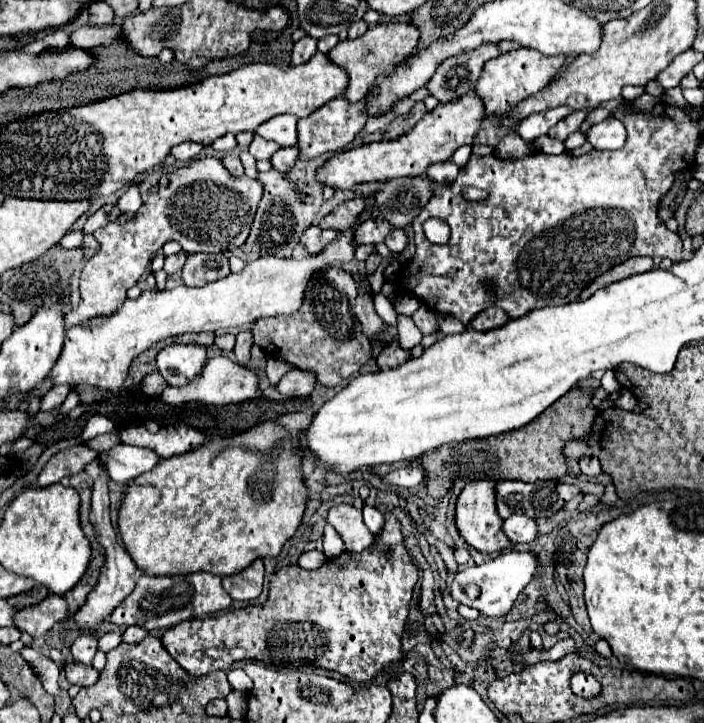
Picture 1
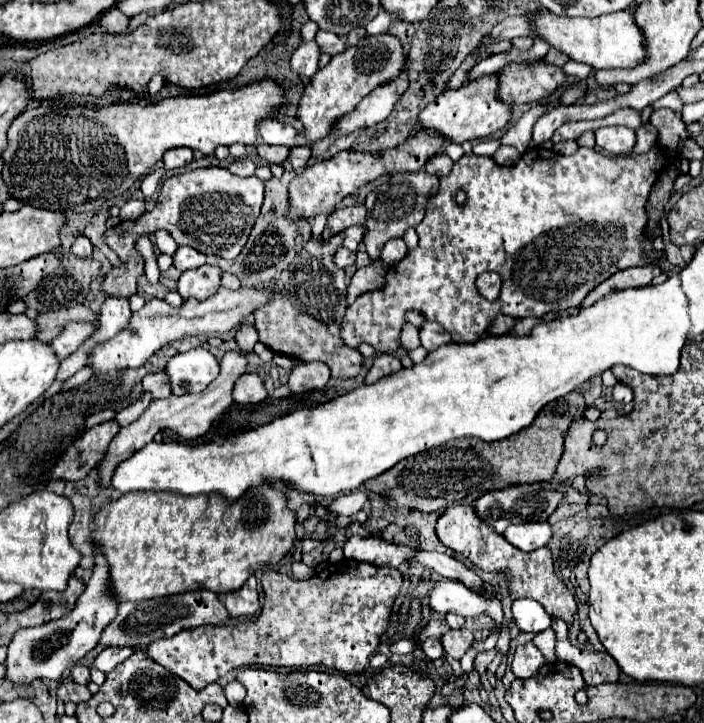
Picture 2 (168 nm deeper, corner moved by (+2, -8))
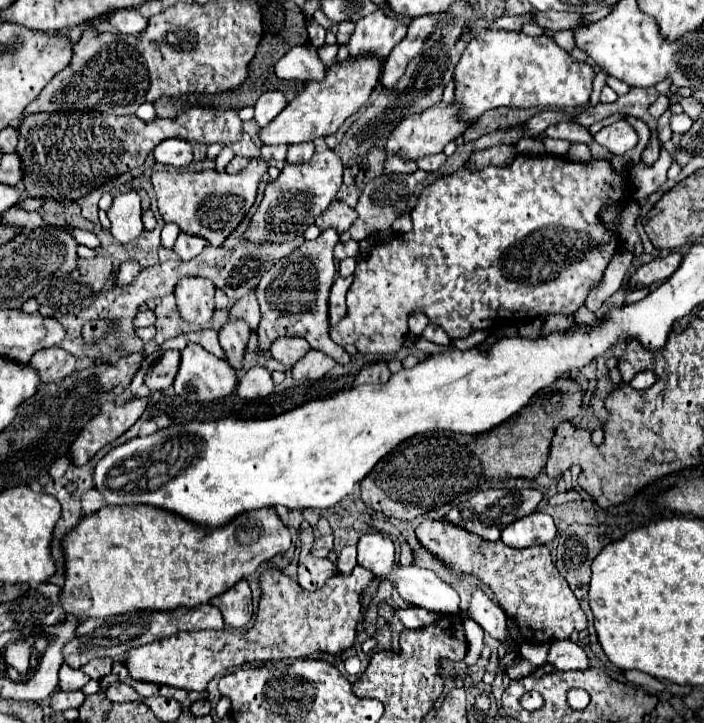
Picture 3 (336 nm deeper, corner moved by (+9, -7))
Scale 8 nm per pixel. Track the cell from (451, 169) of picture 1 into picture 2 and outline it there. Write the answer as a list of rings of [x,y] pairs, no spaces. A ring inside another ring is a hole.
[[[440,154],[440,156],[434,156],[434,158],[426,164],[426,172],[428,172],[428,174],[434,174],[434,176],[438,176],[438,178],[444,178],[444,176],[450,174],[452,166],[454,166],[454,162],[452,162],[446,154]]]

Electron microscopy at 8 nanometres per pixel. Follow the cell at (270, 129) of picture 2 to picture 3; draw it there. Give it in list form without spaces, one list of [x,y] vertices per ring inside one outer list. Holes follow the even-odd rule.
[[[267,91],[255,103],[255,121],[259,127],[265,127],[271,119],[275,119],[287,105],[287,99],[281,91]]]

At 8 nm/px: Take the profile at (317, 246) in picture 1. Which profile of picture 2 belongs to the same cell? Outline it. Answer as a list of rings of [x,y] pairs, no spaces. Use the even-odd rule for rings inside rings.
[[[338,248],[336,254],[334,254],[334,264],[338,268],[346,268],[346,266],[352,266],[356,260],[356,252],[348,252],[348,248]]]

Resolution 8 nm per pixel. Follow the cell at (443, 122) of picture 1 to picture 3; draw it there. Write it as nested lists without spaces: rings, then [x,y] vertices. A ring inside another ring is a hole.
[[[331,149],[315,153],[313,159],[307,163],[297,163],[297,165],[287,163],[281,175],[267,185],[265,197],[257,207],[257,211],[253,213],[247,231],[243,233],[243,241],[287,243],[293,237],[301,237],[305,229],[313,225],[315,219],[335,199],[341,181],[343,181],[343,163],[341,159],[337,159],[337,155]]]

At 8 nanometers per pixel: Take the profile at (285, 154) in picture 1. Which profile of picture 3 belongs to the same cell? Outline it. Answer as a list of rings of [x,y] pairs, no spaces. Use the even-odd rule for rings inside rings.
[[[297,143],[297,145],[289,145],[287,151],[287,161],[289,163],[305,163],[313,157],[315,153],[315,143]]]

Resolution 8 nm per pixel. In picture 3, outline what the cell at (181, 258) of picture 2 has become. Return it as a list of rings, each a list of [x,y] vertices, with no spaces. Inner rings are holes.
[[[181,233],[181,235],[177,237],[177,241],[175,241],[173,251],[177,253],[179,259],[193,259],[193,257],[197,257],[197,255],[203,251],[205,245],[207,245],[205,239],[197,237],[197,235]]]

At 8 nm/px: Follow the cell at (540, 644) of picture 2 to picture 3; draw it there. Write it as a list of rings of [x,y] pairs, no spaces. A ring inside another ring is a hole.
[[[523,643],[521,645],[521,651],[525,651],[525,657],[531,659],[531,663],[535,667],[543,665],[545,659],[547,659],[547,649],[549,645],[547,643]]]

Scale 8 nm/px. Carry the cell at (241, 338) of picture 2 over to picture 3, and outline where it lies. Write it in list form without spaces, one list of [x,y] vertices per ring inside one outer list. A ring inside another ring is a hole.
[[[251,289],[247,295],[243,295],[243,299],[239,299],[233,307],[231,307],[231,313],[229,317],[237,317],[237,319],[245,319],[253,331],[257,329],[257,323],[259,323],[259,303],[257,303],[257,295],[255,295],[255,289]]]

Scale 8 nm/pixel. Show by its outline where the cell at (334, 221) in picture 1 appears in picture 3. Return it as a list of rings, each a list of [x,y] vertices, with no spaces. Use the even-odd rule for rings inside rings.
[[[333,201],[329,207],[327,207],[327,211],[321,215],[321,217],[317,217],[315,219],[315,225],[321,229],[321,231],[325,231],[325,229],[335,229],[339,235],[341,233],[345,233],[349,227],[351,227],[351,223],[357,219],[357,213],[355,213],[355,209],[351,209],[347,203],[343,203],[343,201]]]

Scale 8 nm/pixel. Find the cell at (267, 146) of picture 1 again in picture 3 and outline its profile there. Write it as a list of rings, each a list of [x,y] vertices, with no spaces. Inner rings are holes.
[[[275,145],[275,147],[261,147],[261,157],[267,161],[285,161],[287,157],[287,145]]]

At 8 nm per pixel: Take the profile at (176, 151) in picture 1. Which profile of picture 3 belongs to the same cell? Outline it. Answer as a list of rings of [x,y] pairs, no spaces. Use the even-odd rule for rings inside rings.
[[[165,139],[153,149],[157,163],[173,165],[173,167],[185,167],[193,161],[193,145],[185,139]]]

